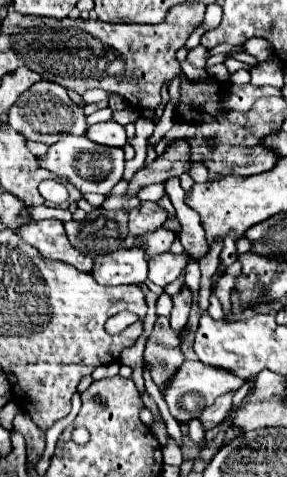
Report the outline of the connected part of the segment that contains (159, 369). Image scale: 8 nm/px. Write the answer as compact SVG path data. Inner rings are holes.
M158 317L154 331L146 343L146 367L152 371L152 381L158 385L162 397L166 381L174 377L182 361L186 361L186 357L180 349L180 335L170 329L168 317Z

